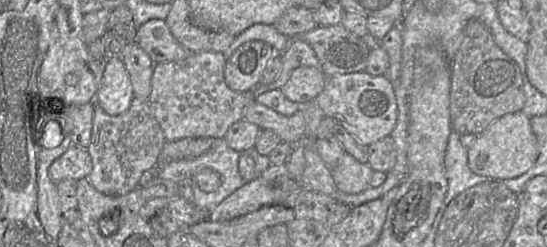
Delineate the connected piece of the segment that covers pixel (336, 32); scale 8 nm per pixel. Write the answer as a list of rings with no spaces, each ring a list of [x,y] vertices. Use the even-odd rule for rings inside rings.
[[[341,24],[334,26],[317,26],[315,29],[292,39],[302,39],[311,46],[319,60],[321,70],[328,77],[335,74],[363,72],[366,68],[371,50],[367,44],[362,41],[361,37],[350,32]]]

